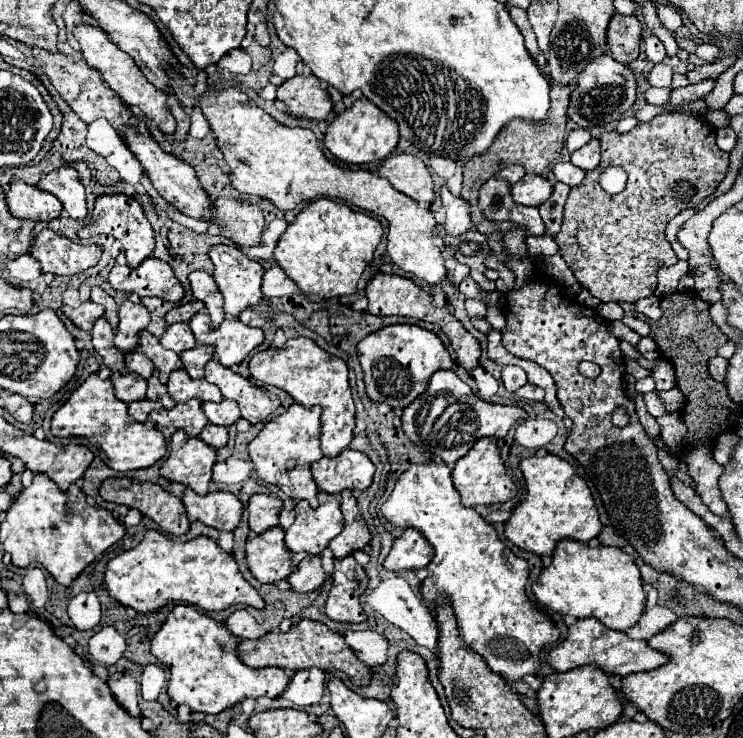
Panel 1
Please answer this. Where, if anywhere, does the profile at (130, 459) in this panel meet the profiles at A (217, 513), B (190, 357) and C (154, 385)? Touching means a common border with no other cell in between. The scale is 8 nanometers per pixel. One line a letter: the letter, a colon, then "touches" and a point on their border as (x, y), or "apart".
A: apart
B: apart
C: apart

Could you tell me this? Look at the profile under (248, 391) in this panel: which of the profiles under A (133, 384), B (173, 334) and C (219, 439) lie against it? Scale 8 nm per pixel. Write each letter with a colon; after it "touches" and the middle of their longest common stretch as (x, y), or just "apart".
A: apart
B: apart
C: apart

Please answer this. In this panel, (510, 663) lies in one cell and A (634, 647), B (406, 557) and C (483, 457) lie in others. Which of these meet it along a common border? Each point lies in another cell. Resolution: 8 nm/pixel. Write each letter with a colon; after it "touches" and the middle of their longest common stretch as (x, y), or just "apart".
A: touches (550, 645)
B: touches (425, 539)
C: touches (458, 492)

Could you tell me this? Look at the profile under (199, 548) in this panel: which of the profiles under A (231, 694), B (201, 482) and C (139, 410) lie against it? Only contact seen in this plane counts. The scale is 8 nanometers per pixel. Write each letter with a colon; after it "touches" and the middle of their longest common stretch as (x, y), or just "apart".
A: touches (190, 604)
B: apart
C: apart

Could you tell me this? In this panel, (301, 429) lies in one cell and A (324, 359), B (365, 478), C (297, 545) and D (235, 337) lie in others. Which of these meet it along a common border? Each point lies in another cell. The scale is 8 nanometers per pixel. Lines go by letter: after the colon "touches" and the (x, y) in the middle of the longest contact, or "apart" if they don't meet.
A: touches (320, 421)
B: touches (312, 475)
C: touches (309, 502)
D: apart

